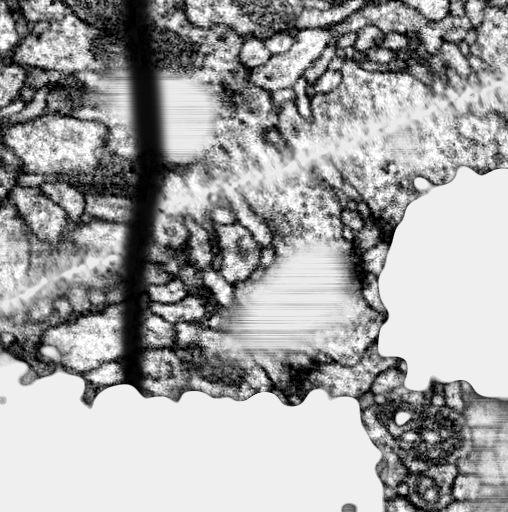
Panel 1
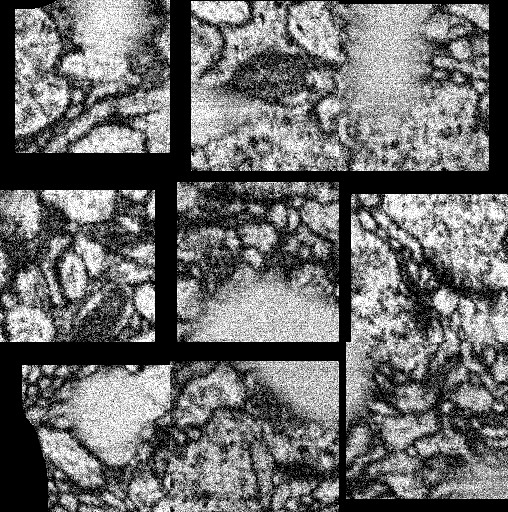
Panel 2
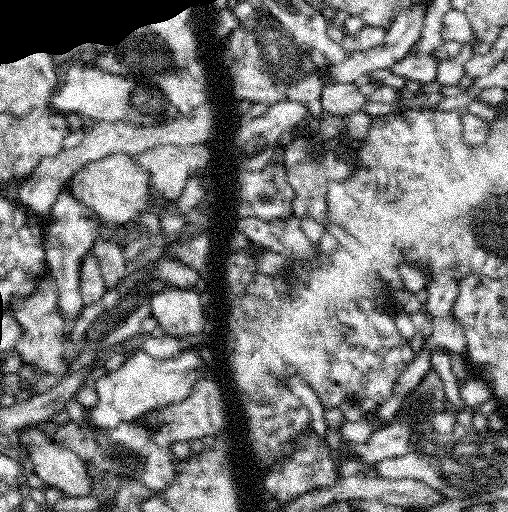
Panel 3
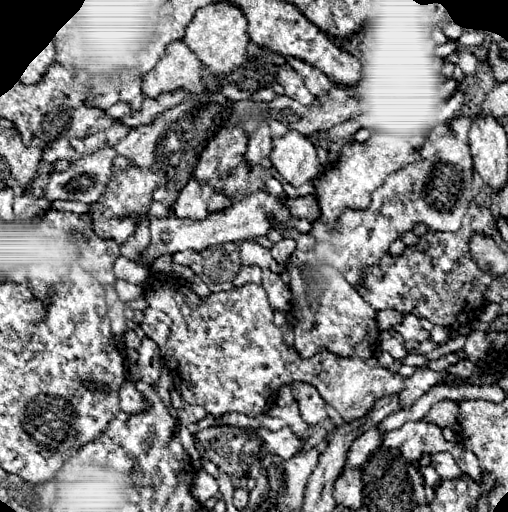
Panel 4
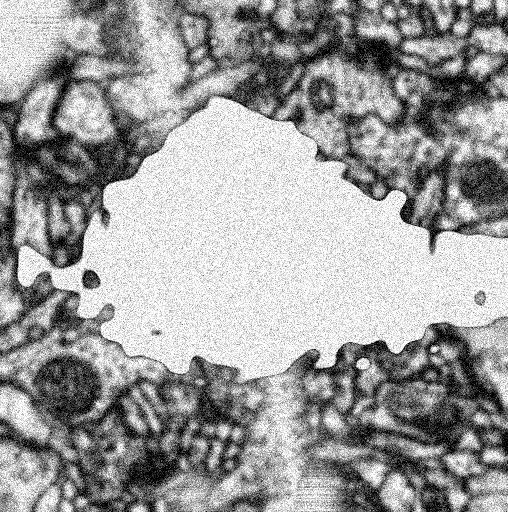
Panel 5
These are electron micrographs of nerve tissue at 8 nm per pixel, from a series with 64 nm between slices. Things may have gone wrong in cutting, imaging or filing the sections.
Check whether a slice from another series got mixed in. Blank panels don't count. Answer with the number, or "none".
none

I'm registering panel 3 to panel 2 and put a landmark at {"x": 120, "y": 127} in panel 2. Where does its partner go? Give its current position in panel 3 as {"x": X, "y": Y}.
{"x": 115, "y": 163}

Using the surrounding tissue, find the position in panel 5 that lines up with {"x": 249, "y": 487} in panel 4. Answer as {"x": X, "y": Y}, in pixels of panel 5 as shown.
{"x": 419, "y": 385}

